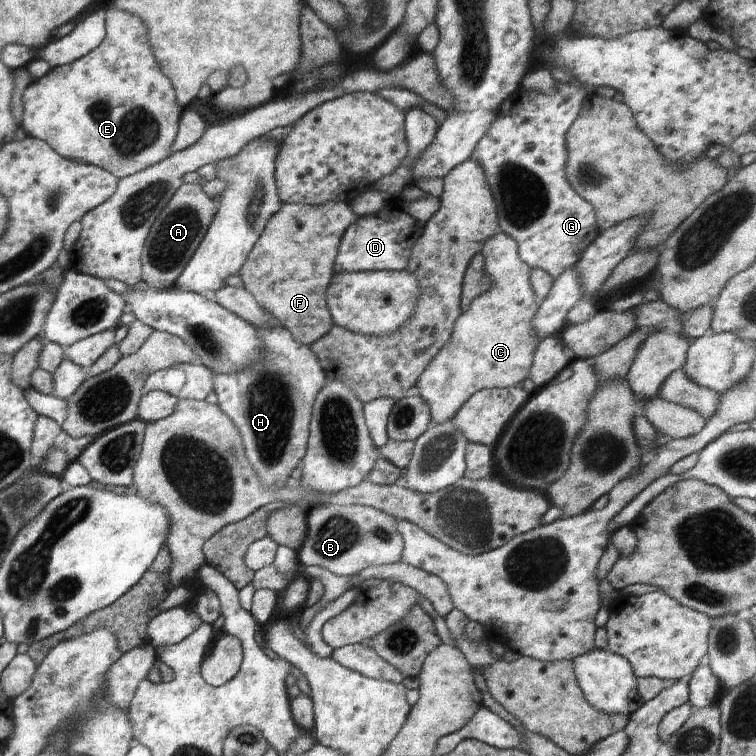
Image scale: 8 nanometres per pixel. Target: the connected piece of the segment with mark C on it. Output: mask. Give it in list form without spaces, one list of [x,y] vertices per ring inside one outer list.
[[[500,231],[484,242],[480,252],[491,280],[490,290],[476,297],[468,310],[460,313],[449,341],[429,362],[415,384],[428,405],[431,426],[452,419],[461,404],[475,392],[513,387],[526,380],[535,346],[540,340],[531,325],[540,306],[530,284],[531,266],[519,257],[516,241]]]

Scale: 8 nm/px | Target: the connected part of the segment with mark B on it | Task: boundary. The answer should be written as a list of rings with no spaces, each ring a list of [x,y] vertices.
[[[310,505],[307,535],[296,552],[298,564],[316,565],[341,577],[351,577],[371,566],[398,563],[403,553],[403,538],[397,522],[385,512],[366,505]]]

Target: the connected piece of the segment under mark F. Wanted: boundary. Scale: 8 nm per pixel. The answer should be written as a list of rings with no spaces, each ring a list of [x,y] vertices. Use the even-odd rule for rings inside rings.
[[[342,201],[321,205],[284,203],[268,220],[239,276],[255,302],[289,330],[296,342],[311,345],[333,327],[325,292],[334,273],[340,239],[359,217]]]

